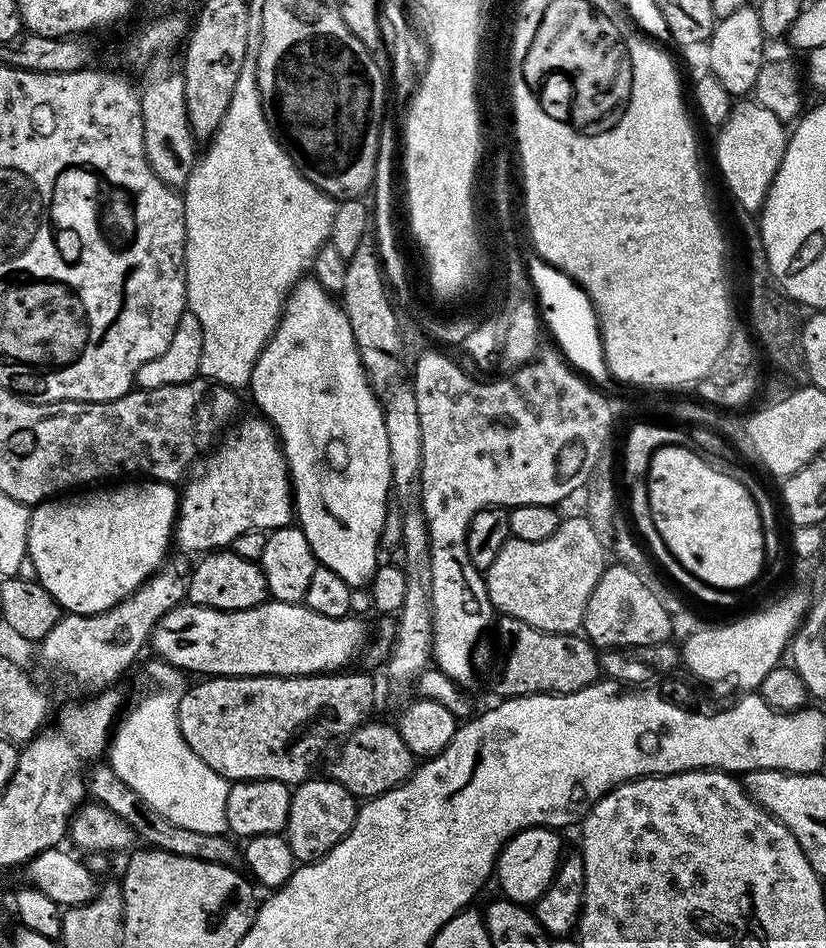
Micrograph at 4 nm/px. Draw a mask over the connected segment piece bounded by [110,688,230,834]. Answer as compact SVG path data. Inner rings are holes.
M160 688L157 692L142 697L132 709L129 707L115 725L114 735L110 740L110 763L118 778L122 778L122 782L126 782L130 790L146 798L146 802L150 802L150 806L154 806L158 814L166 814L170 822L186 826L186 830L198 830L202 834L221 834L228 827L226 794L230 784L224 777L210 770L210 766L206 766L206 762L202 762L202 758L198 758L198 754L194 754L194 750L190 750L190 746L184 743L182 730L176 727L177 699L177 689Z

